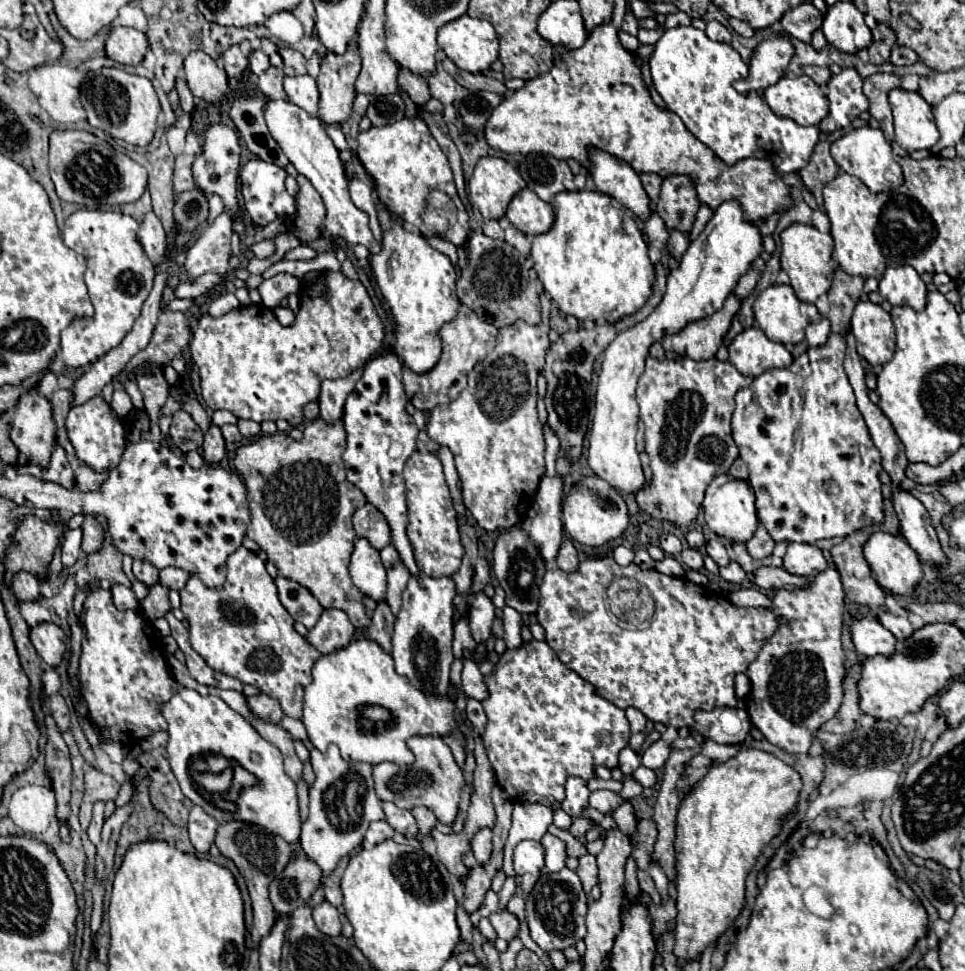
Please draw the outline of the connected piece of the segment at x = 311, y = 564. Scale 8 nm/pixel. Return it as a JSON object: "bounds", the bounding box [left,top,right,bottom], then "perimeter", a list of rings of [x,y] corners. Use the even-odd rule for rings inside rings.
{"bounds":[234,418,370,628],"perimeter":[[[316,418],[304,426],[304,438],[294,440],[284,432],[274,436],[260,436],[256,442],[240,446],[234,458],[234,466],[242,474],[248,488],[248,504],[252,522],[248,526],[248,538],[256,540],[260,548],[268,554],[268,560],[278,568],[278,576],[290,578],[312,592],[312,596],[324,608],[338,608],[350,616],[356,628],[368,628],[370,618],[366,616],[362,594],[352,584],[348,574],[350,552],[354,550],[354,528],[352,514],[356,508],[366,504],[366,496],[346,480],[346,470],[342,462],[342,452],[346,448],[346,432],[342,418],[334,424]]]}

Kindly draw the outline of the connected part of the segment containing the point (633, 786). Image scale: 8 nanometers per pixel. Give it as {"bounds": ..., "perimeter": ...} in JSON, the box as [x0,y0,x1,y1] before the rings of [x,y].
{"bounds":[622,776,642,798],"perimeter":[[[628,776],[626,780],[624,780],[624,788],[622,788],[622,798],[634,798],[634,796],[638,796],[642,792],[642,784],[640,782],[636,782],[632,776]]]}

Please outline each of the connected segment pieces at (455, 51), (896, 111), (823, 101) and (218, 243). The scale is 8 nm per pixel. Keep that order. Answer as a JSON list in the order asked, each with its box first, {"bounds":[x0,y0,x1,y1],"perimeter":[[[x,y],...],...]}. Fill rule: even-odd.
[{"bounds":[438,16,498,72],"perimeter":[[[460,16],[438,30],[438,44],[446,56],[466,72],[486,72],[498,60],[494,26],[480,18]]]},{"bounds":[888,88,940,152],"perimeter":[[[896,88],[888,94],[888,102],[890,102],[890,108],[892,108],[892,116],[894,116],[894,140],[906,150],[906,152],[914,152],[914,150],[930,150],[940,134],[938,134],[938,128],[934,124],[934,114],[932,114],[932,106],[918,94],[918,92],[906,92],[902,88]]]},{"bounds":[764,76,828,126],"perimeter":[[[784,76],[778,84],[768,86],[764,90],[764,100],[778,116],[788,116],[800,126],[816,126],[828,114],[828,98],[822,94],[820,86],[808,76],[798,76],[798,78]]]},{"bounds":[186,214,232,278],"perimeter":[[[220,214],[212,224],[208,224],[198,238],[198,242],[186,254],[188,278],[198,278],[202,274],[220,274],[226,278],[230,260],[230,238],[232,238],[232,216]]]}]

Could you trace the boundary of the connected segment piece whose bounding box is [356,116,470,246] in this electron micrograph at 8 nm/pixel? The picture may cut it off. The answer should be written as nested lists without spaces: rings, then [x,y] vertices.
[[[418,116],[404,118],[400,122],[394,122],[394,124],[382,126],[382,128],[372,126],[370,130],[360,132],[356,156],[362,162],[362,166],[366,168],[366,172],[372,176],[372,180],[376,182],[376,192],[378,192],[380,202],[390,212],[394,212],[394,214],[402,216],[406,222],[418,226],[420,232],[426,236],[436,236],[436,230],[432,230],[430,226],[424,226],[424,222],[420,218],[422,210],[426,208],[426,196],[428,196],[430,188],[438,188],[438,190],[446,192],[452,198],[452,202],[456,204],[458,216],[456,216],[454,226],[450,226],[446,232],[442,232],[440,238],[452,242],[454,246],[462,246],[468,240],[470,222],[468,222],[464,204],[458,196],[453,173],[448,166],[448,158],[440,150],[438,142],[432,138],[428,126]]]

